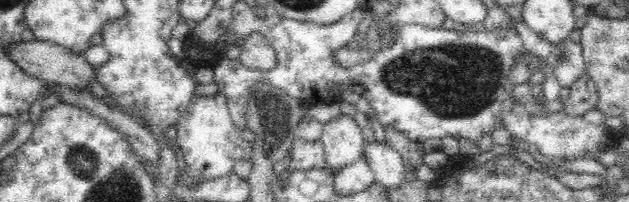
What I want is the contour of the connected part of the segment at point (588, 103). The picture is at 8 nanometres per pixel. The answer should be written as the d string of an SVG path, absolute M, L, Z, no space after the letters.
M583 72L581 77L575 78L575 82L573 85L570 85L570 97L567 101L563 103L562 110L565 113L569 113L571 115L582 115L587 110L595 109L596 104L598 103L598 90L595 81L589 76L589 74Z

